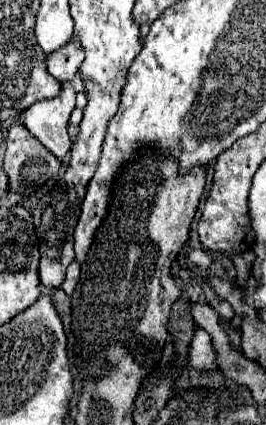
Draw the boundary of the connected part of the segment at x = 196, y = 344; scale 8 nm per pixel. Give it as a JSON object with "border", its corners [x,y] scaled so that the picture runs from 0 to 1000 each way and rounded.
{"border":[[[741,776],[718,800],[718,856],[763,871],[808,866],[808,828],[793,814],[793,791],[771,776]]]}

